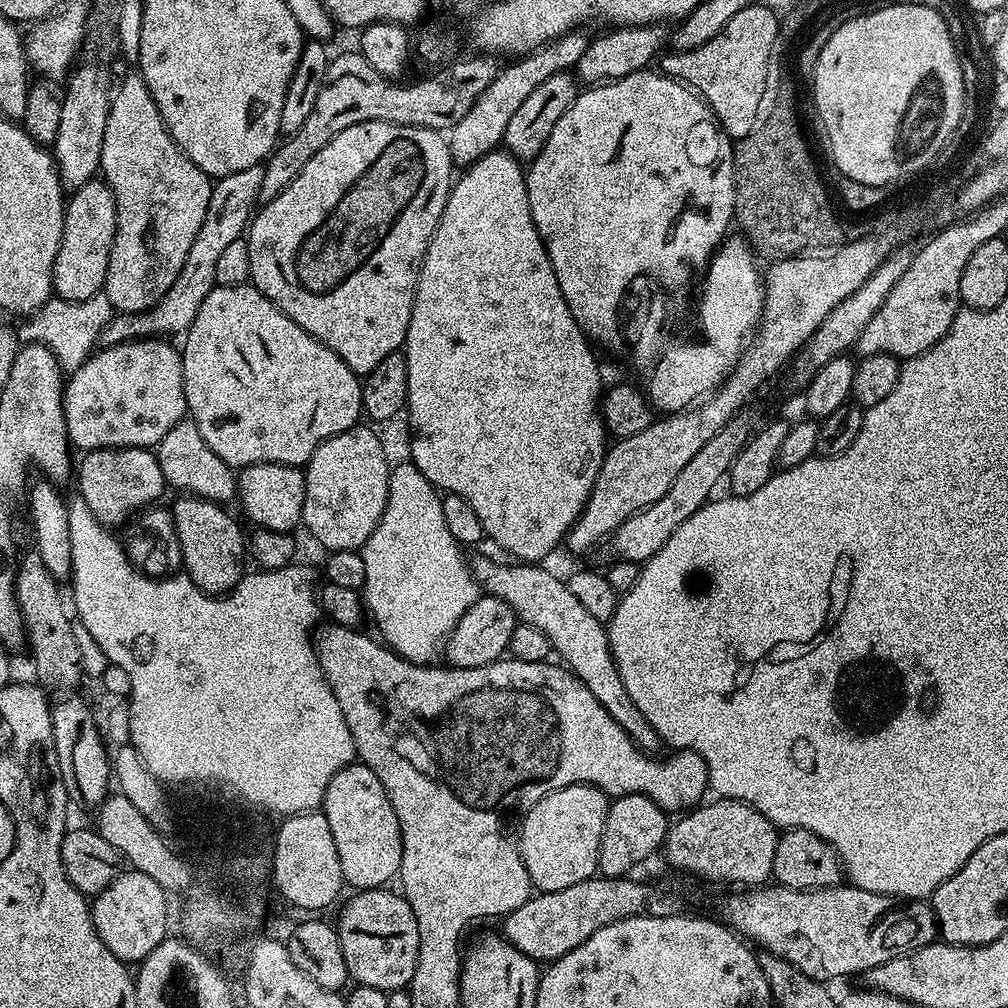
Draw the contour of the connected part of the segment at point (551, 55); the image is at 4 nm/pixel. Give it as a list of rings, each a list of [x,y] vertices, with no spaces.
[[[573,30],[565,33],[564,36],[559,36],[557,40],[549,40],[541,48],[533,48],[528,55],[505,63],[508,65],[505,68],[503,65],[497,71],[494,82],[490,82],[490,86],[482,90],[474,106],[466,110],[462,122],[458,122],[450,129],[450,135],[447,137],[448,149],[452,152],[453,161],[457,165],[467,166],[475,160],[481,160],[488,152],[497,151],[504,143],[510,117],[513,116],[514,110],[518,110],[518,106],[522,106],[522,102],[526,102],[528,95],[542,82],[546,82],[546,78],[575,69],[575,64],[583,56],[585,59],[589,55],[589,37],[584,37],[581,32],[583,31]]]

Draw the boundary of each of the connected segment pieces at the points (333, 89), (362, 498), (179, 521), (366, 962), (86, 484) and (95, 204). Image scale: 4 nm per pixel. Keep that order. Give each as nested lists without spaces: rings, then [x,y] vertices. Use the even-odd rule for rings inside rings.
[[[356,50],[342,53],[337,60],[335,57],[334,64],[335,67],[337,64],[338,67],[344,68],[344,73],[341,76],[333,75],[325,83],[324,89],[314,101],[314,110],[310,110],[302,130],[287,137],[265,161],[262,186],[258,197],[261,205],[266,205],[274,198],[278,198],[278,194],[282,194],[282,190],[286,190],[286,186],[290,186],[290,182],[294,182],[294,178],[302,174],[302,166],[306,166],[306,162],[310,162],[310,158],[314,158],[314,154],[318,154],[318,150],[326,146],[326,142],[342,134],[342,130],[371,120],[406,124],[407,83],[389,82],[381,72],[374,70],[374,66],[370,66],[370,62],[366,62],[366,58]]]
[[[357,423],[356,427],[322,442],[306,465],[302,524],[329,553],[363,549],[388,501],[390,459],[375,430],[367,426],[372,427]]]
[[[180,494],[177,500],[170,504],[172,521],[176,523],[176,536],[180,539],[180,558],[186,575],[197,586],[210,596],[223,596],[236,587],[236,583],[244,579],[244,556],[246,560],[246,532],[240,529],[240,524],[227,511],[225,505],[216,504],[213,500],[201,500],[199,496]]]
[[[388,886],[365,888],[352,894],[356,896],[343,901],[340,921],[334,924],[349,977],[359,986],[370,986],[387,993],[407,989],[414,978],[414,966],[418,966],[418,922],[414,918],[414,910],[410,910],[410,902],[403,894],[390,889]]]
[[[93,448],[85,456],[88,457],[78,464],[78,496],[90,506],[94,518],[102,525],[123,525],[127,512],[135,513],[155,505],[159,501],[156,499],[166,492],[162,466],[155,451],[147,448]]]
[[[103,179],[86,182],[67,197],[64,206],[64,229],[52,271],[52,287],[57,297],[78,301],[102,292],[115,233],[116,199]]]

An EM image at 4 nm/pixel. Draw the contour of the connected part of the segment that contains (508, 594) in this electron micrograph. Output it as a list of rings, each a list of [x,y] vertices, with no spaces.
[[[479,554],[473,557],[469,559],[469,568],[481,589],[506,601],[521,623],[542,630],[551,642],[553,651],[558,656],[560,654],[559,659],[583,681],[606,712],[626,730],[637,748],[649,755],[657,755],[658,750],[663,749],[663,740],[626,692],[612,656],[612,647],[609,646],[607,627],[591,617],[587,609],[583,609],[578,598],[569,590],[567,581],[560,580],[540,564],[518,562],[508,566],[509,563],[492,561]]]

